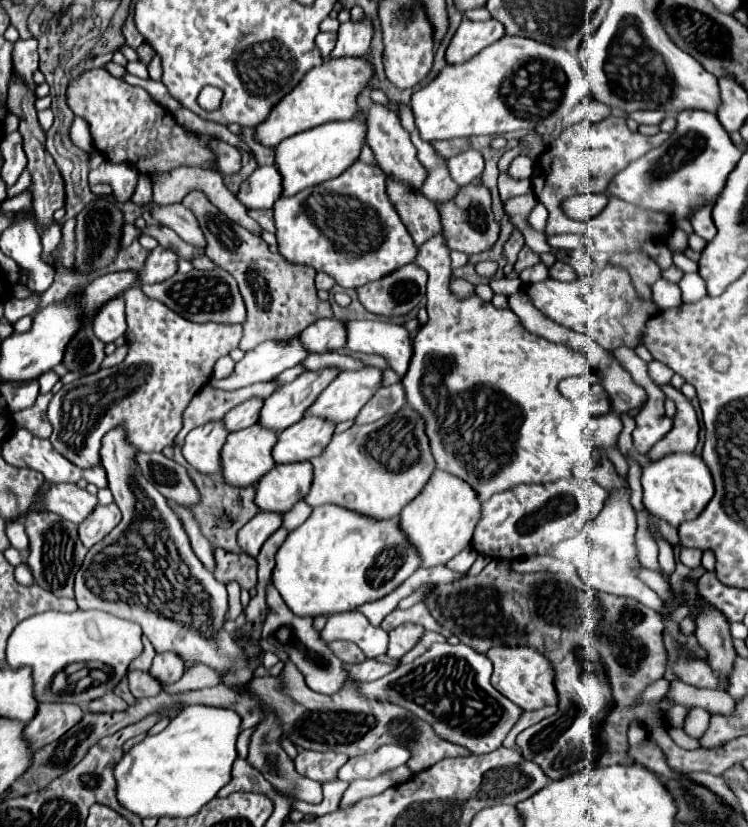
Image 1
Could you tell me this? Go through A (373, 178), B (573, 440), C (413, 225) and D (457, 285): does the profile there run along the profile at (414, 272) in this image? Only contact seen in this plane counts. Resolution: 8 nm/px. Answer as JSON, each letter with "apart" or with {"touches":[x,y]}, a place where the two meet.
{"A":{"touches":[384,275]},"B":{"touches":[427,278]},"C":"apart","D":"apart"}

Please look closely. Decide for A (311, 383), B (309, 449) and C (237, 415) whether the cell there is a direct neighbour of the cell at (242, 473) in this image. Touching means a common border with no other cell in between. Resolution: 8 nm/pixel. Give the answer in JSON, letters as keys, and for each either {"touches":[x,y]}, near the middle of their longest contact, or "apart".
{"A":{"touches":[267,428]},"B":{"touches":[272,449]},"C":{"touches":[242,428]}}

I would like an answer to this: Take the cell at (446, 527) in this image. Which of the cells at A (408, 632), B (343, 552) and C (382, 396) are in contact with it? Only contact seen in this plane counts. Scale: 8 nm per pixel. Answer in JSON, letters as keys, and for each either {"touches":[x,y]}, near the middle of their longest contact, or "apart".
{"A":"apart","B":{"touches":[409,542]},"C":"apart"}

